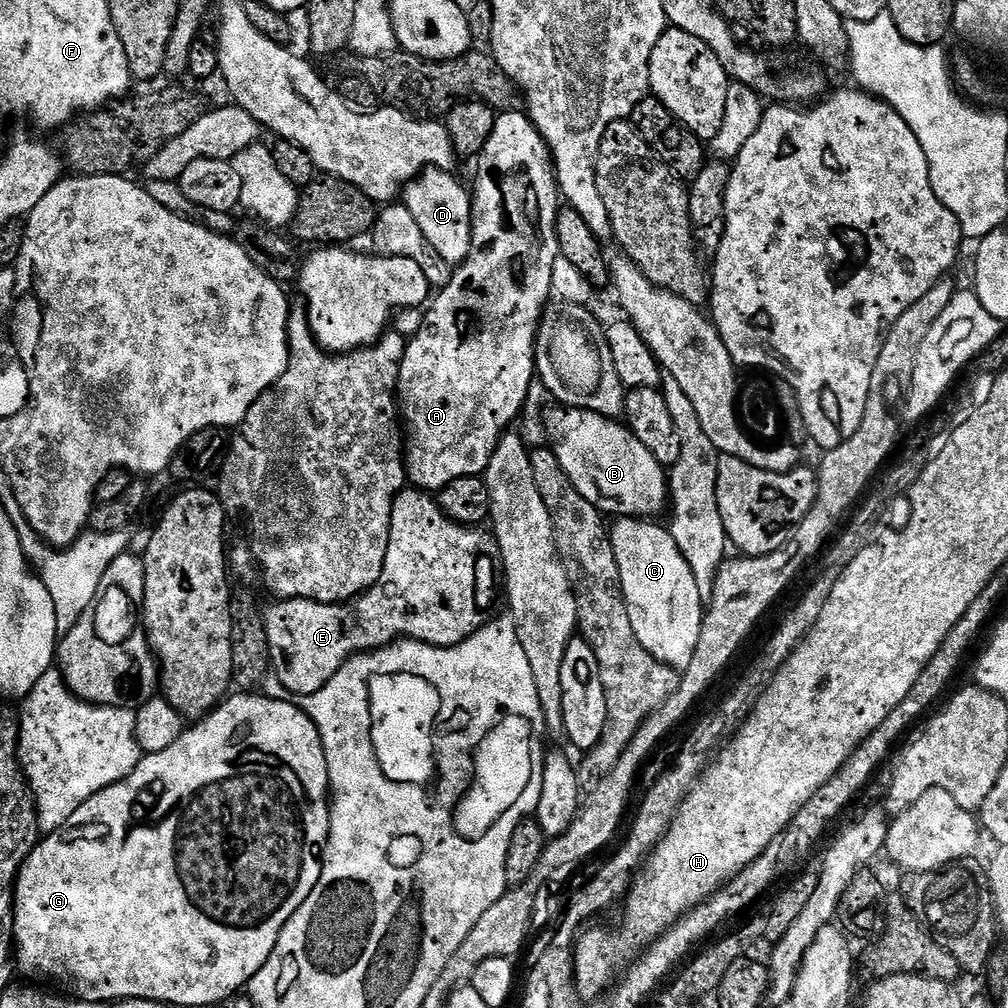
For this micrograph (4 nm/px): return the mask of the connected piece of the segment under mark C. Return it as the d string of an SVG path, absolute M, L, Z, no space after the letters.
M620 518L614 524L616 525L611 525L610 528L610 539L620 567L620 589L628 604L630 626L634 626L638 642L642 642L646 651L661 664L673 670L688 668L694 658L694 650L698 646L698 638L704 625L706 600L699 594L698 584L687 560L683 558L669 529L664 526L659 528L651 519Z

